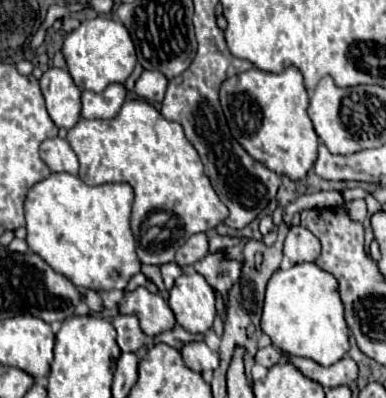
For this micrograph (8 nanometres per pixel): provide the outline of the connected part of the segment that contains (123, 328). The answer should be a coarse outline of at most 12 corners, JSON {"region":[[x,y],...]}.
{"region":[[134,315],[112,321],[118,347],[136,353],[144,343],[144,331]]}

